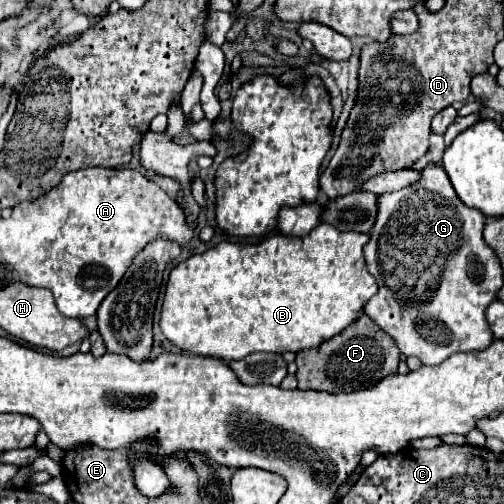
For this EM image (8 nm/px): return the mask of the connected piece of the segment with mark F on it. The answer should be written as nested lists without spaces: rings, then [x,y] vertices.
[[[366,314],[346,326],[340,334],[326,340],[318,348],[308,348],[298,352],[298,388],[302,390],[328,390],[328,392],[352,392],[368,388],[378,380],[396,374],[400,362],[400,350],[394,340],[376,326]]]

